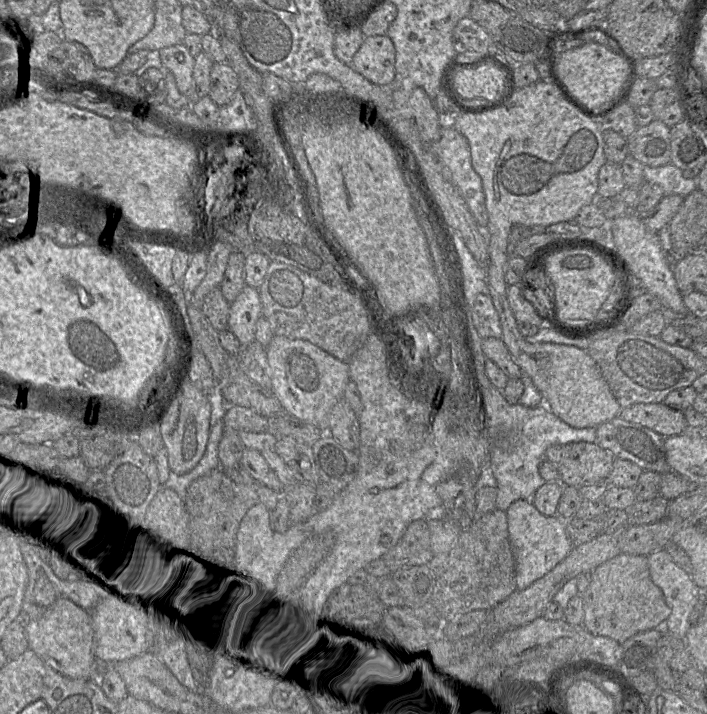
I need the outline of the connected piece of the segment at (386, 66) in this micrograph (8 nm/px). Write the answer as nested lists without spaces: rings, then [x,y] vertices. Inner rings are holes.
[[[387,35],[364,37],[351,62],[354,71],[381,87],[390,87],[395,77],[395,48]]]

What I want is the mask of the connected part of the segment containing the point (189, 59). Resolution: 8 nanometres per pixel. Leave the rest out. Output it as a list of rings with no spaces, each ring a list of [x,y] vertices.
[[[176,44],[158,51],[164,70],[172,72],[178,90],[187,95],[192,86],[194,57],[184,44]]]

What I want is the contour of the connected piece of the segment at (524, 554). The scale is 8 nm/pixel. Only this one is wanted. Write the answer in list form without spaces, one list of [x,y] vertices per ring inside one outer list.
[[[516,500],[505,511],[508,536],[515,557],[515,590],[523,590],[545,576],[574,547],[566,533],[565,521],[541,514],[531,500]]]

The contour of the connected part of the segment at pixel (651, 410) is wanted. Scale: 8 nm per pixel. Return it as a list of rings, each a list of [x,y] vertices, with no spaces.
[[[639,403],[622,408],[622,419],[647,427],[662,437],[670,437],[691,431],[683,411],[674,410],[664,403]]]

